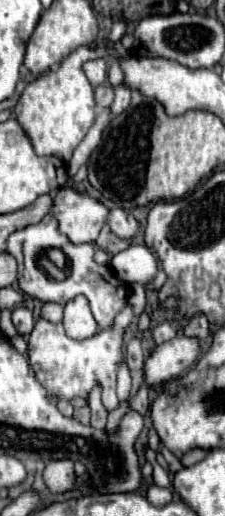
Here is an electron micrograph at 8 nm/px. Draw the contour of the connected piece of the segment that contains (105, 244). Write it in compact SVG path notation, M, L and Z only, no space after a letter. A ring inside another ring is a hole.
M104 225L102 231L100 231L100 235L98 235L98 239L96 239L96 245L98 245L100 249L108 251L108 253L118 253L118 251L126 249L130 243L128 243L126 239L116 237L116 235L110 231L110 227Z

